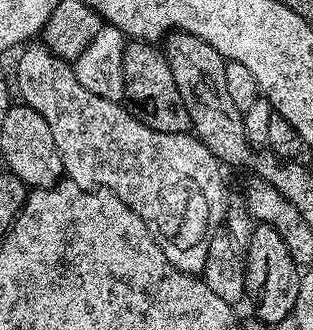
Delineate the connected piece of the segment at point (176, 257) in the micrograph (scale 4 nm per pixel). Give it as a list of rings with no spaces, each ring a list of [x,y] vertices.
[[[30,43],[22,51],[18,57],[17,96],[19,93],[25,104],[44,115],[44,123],[48,123],[52,139],[56,139],[56,151],[60,151],[65,176],[85,189],[108,189],[116,194],[121,201],[128,203],[128,207],[132,207],[132,211],[136,211],[136,215],[140,215],[140,219],[146,221],[160,251],[168,255],[177,269],[201,274],[204,259],[208,259],[210,237],[223,224],[228,208],[226,185],[222,182],[224,169],[216,155],[212,155],[212,151],[208,151],[193,132],[161,133],[135,119],[125,104],[92,95],[92,91],[85,89],[80,79],[76,79],[73,64],[60,60],[45,44]]]

